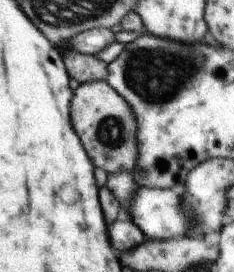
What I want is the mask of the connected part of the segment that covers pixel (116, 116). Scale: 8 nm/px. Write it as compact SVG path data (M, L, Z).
M107 81L82 83L70 104L72 126L80 136L92 164L106 171L131 173L138 160L138 122L128 102Z

